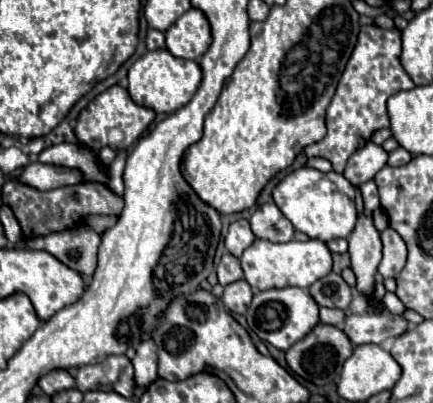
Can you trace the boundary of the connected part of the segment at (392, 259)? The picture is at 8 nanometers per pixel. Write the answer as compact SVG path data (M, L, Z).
M385 228L381 232L381 240L383 240L383 260L379 264L379 272L383 278L397 276L405 266L407 246L393 228Z

